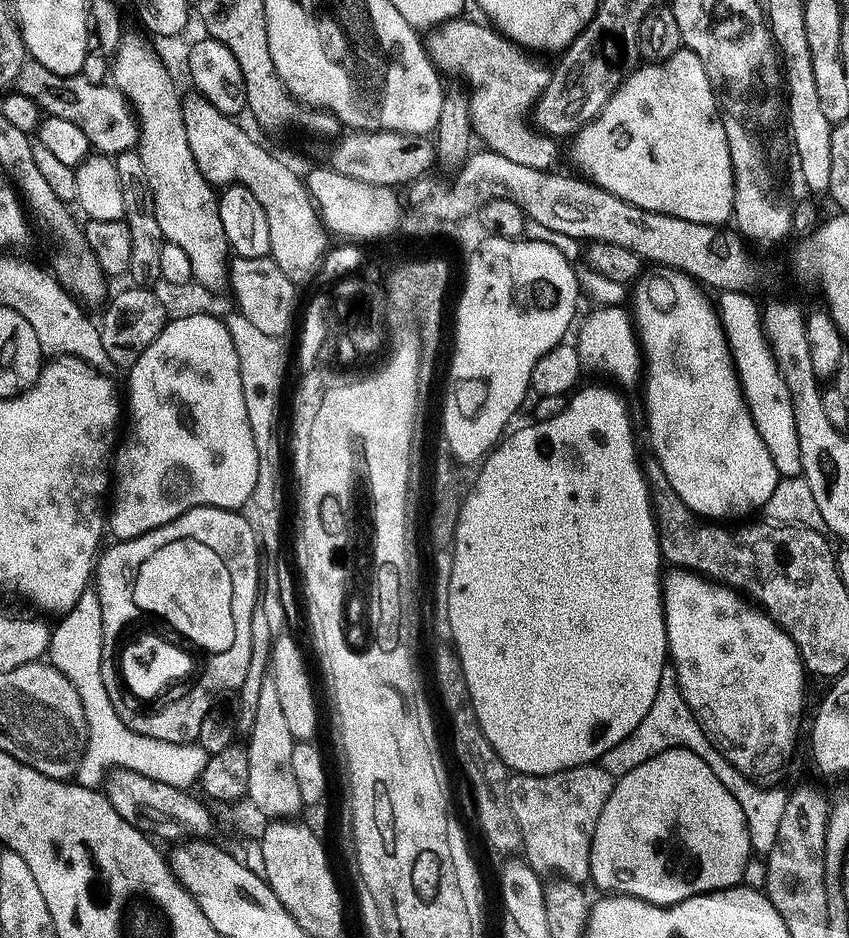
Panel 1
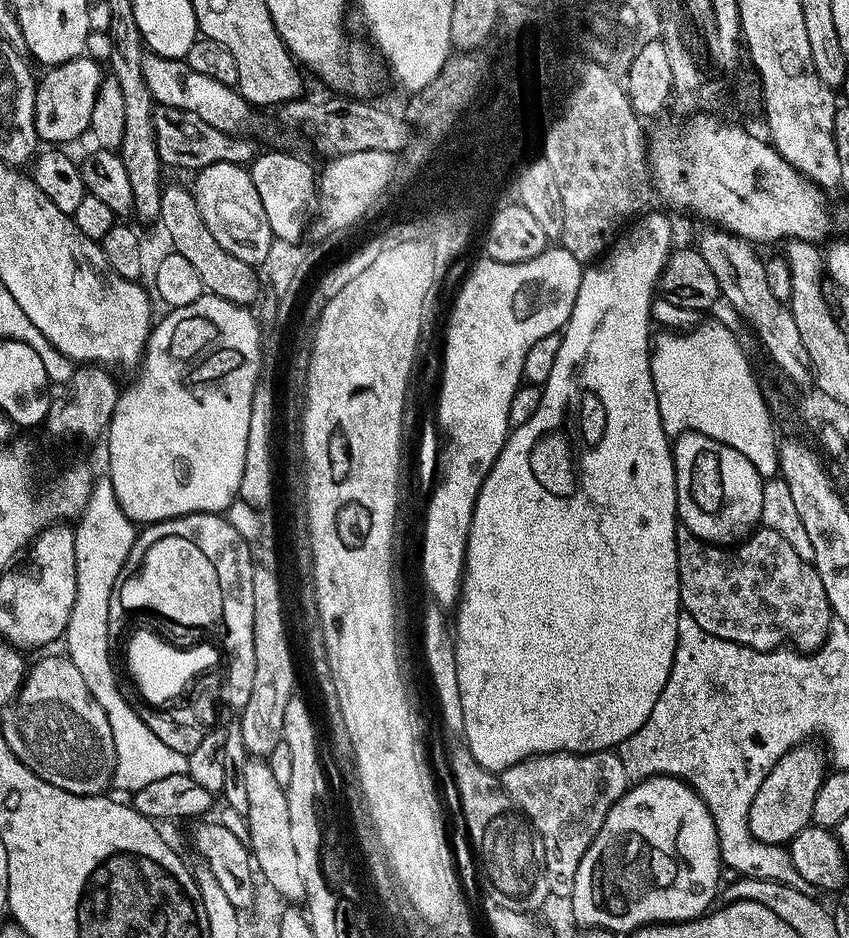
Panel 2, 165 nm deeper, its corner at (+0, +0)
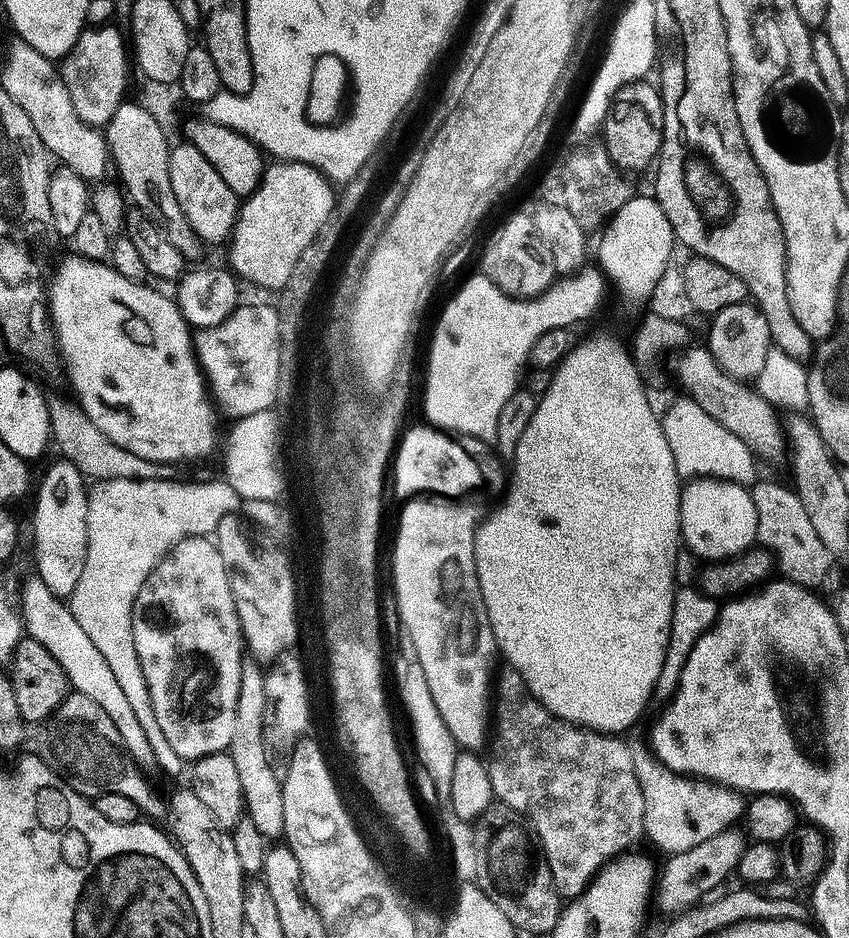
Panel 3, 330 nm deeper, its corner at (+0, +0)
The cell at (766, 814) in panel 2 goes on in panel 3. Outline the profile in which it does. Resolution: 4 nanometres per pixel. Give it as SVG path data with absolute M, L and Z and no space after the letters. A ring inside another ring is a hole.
M725 834L690 850L686 854L667 857L668 865L662 868L654 884L654 904L660 907L664 918L675 918L697 907L705 899L704 892L715 893L720 883L728 875L735 873L745 854L746 844L740 840L731 840Z

